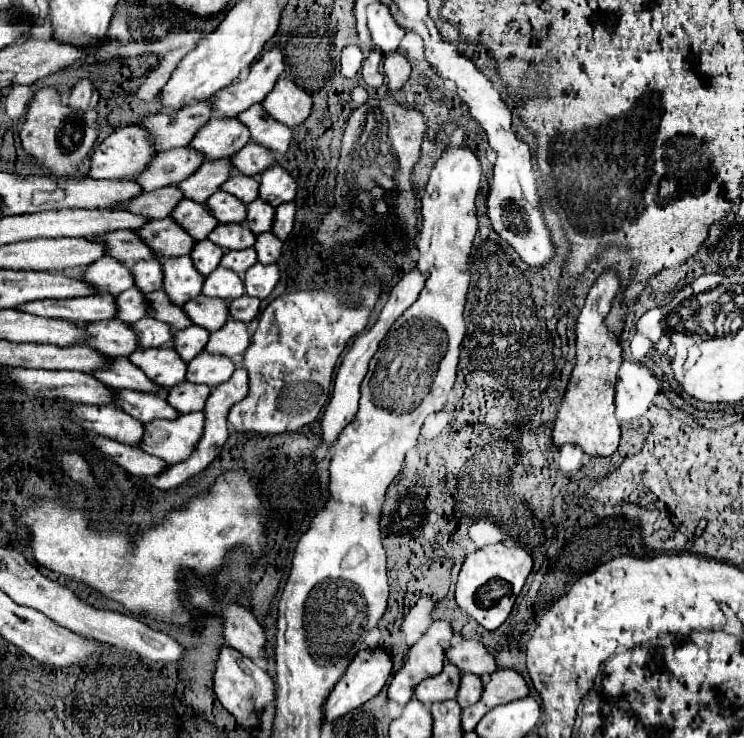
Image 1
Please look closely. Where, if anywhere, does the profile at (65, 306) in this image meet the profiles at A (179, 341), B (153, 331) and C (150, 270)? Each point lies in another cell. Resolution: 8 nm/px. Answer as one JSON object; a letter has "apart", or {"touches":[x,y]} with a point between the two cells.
{"A":"apart","B":"apart","C":"apart"}

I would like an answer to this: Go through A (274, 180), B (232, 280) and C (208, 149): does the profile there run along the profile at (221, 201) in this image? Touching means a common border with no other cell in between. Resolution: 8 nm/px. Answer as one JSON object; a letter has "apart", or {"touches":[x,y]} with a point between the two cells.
{"A":"apart","B":"apart","C":"apart"}

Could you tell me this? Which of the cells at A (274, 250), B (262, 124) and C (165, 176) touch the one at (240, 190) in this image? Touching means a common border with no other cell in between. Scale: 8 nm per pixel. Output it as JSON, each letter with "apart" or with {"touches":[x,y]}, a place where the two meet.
{"A":"apart","B":"apart","C":"apart"}

